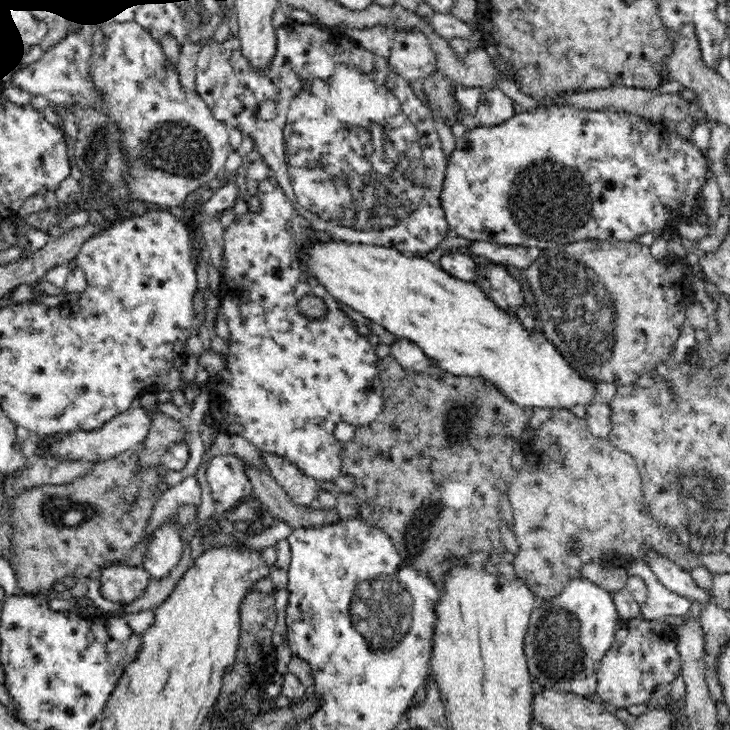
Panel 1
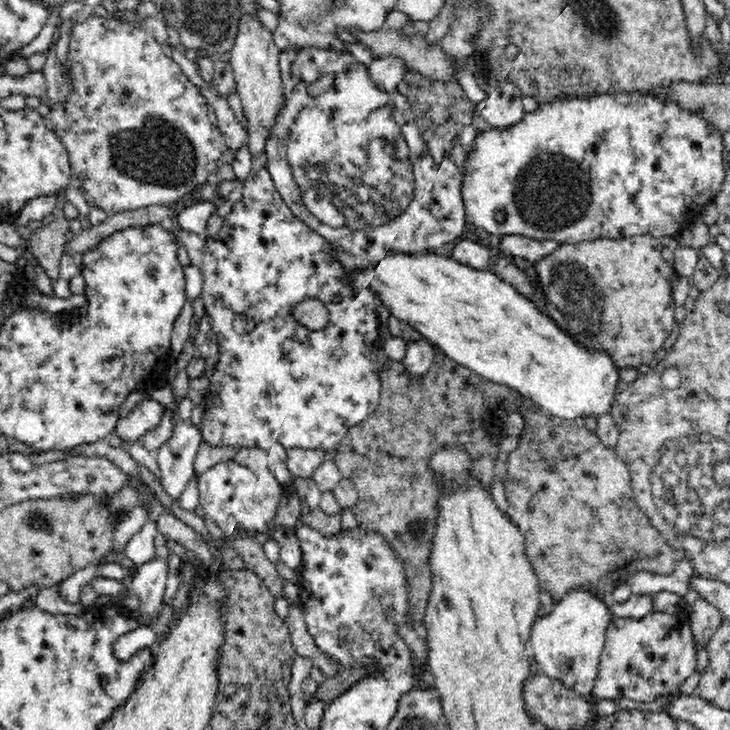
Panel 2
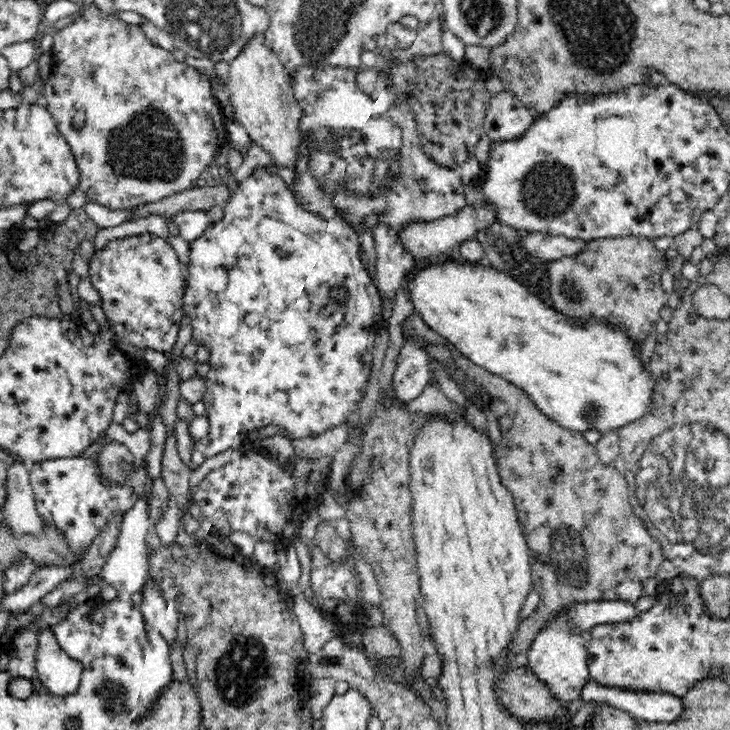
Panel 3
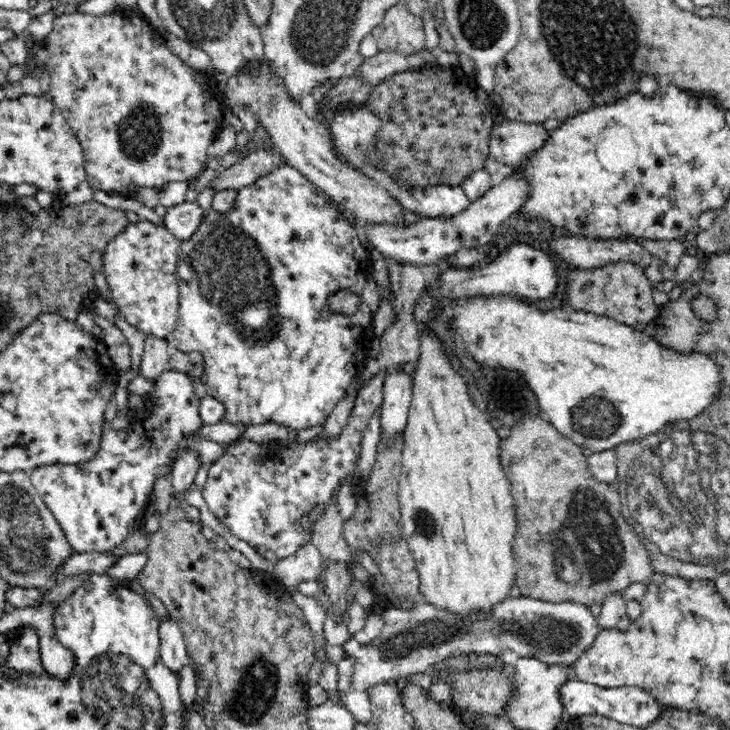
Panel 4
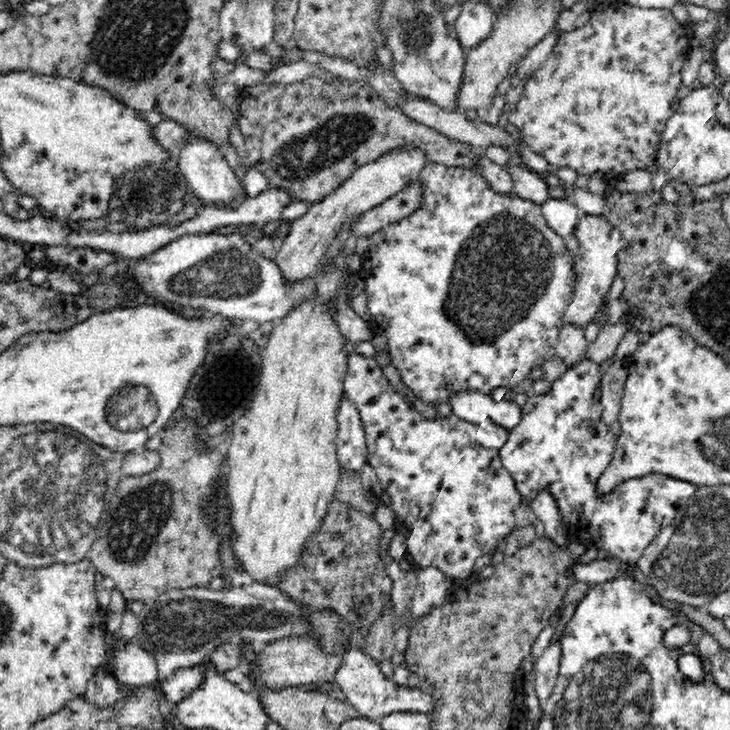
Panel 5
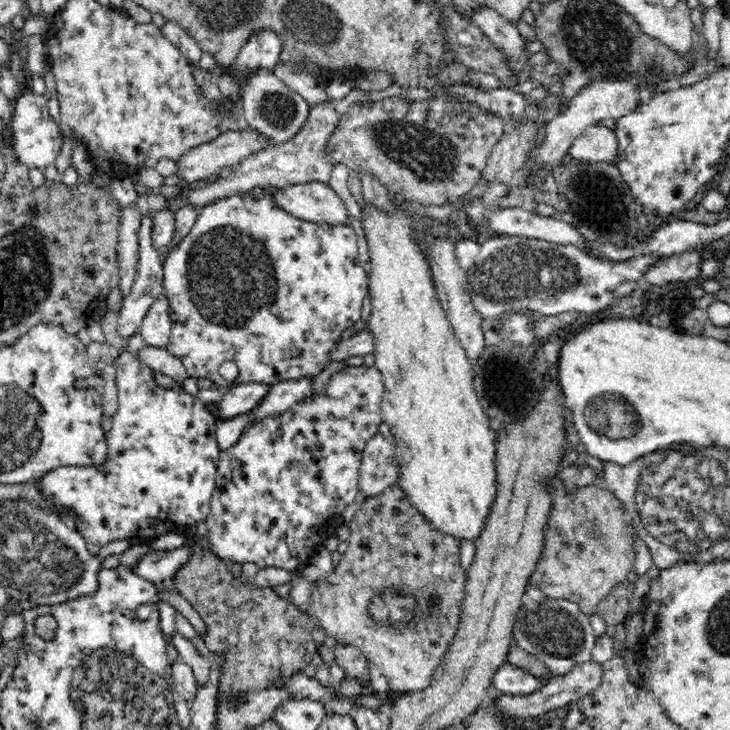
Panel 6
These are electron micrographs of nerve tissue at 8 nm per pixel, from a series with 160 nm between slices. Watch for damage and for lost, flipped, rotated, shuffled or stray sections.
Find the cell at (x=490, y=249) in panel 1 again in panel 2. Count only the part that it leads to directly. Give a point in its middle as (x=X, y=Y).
(x=532, y=250)

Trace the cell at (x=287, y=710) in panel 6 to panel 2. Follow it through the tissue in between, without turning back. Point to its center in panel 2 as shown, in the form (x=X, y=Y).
(x=353, y=590)

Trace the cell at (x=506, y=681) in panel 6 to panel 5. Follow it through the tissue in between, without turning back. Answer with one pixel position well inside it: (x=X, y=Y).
(x=175, y=688)

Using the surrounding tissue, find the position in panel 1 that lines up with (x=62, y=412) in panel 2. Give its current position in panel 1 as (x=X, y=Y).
(x=66, y=405)

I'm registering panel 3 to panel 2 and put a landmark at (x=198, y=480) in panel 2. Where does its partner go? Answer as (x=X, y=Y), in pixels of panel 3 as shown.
(x=199, y=480)

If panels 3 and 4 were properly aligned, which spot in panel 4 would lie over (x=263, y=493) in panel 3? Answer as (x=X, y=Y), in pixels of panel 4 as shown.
(x=260, y=500)

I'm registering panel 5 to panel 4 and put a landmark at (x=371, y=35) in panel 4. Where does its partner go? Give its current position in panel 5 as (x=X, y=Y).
(x=362, y=28)

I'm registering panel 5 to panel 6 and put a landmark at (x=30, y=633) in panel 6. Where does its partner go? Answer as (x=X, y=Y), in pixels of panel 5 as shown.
(x=695, y=640)

